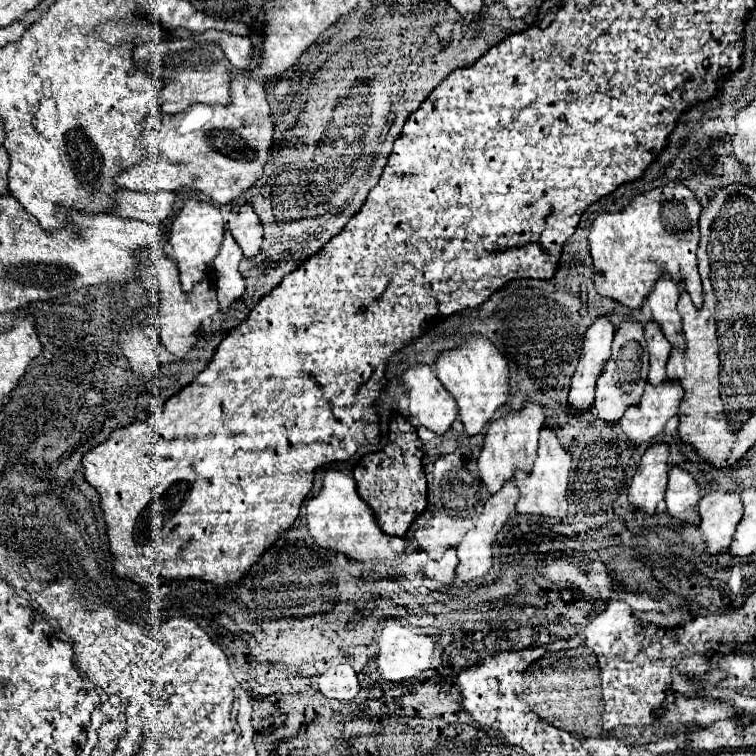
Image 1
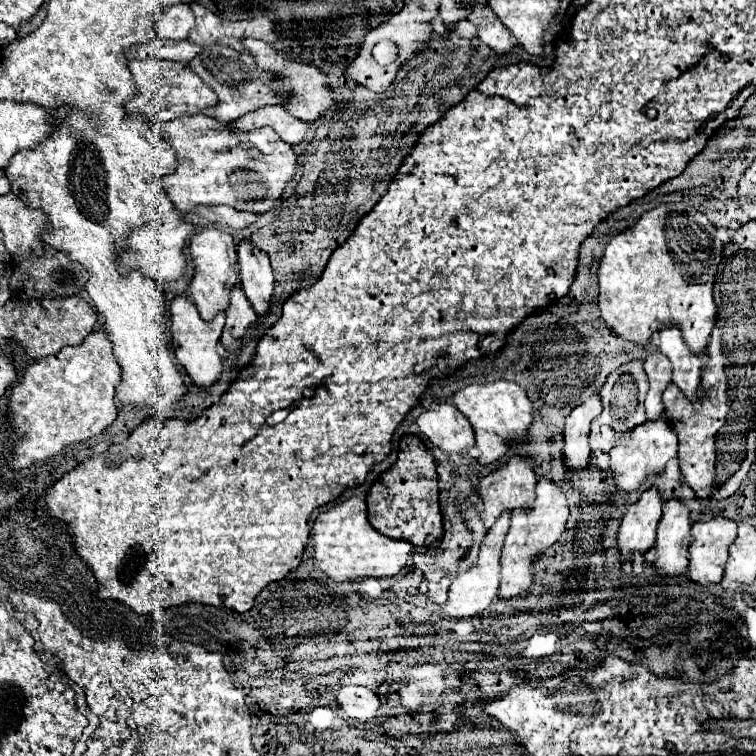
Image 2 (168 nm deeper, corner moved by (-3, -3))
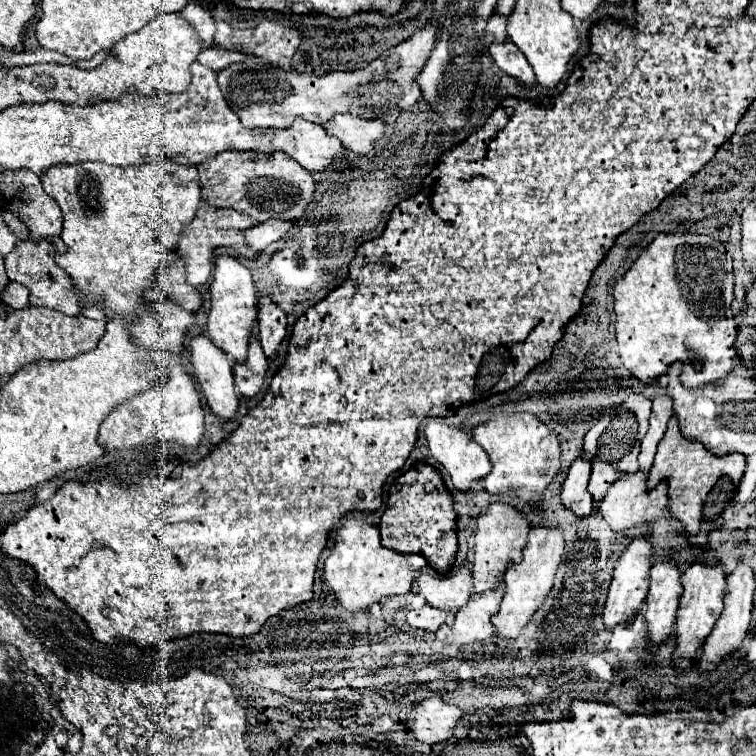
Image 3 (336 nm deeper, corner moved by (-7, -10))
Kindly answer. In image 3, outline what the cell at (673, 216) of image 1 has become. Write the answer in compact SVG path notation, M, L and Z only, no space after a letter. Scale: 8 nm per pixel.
M658 233L654 241L640 251L640 257L626 275L614 285L618 353L630 375L648 381L666 373L672 361L684 361L684 387L700 387L726 377L734 367L732 359L738 355L734 351L736 321L732 313L732 285L732 255L718 239L698 233Z

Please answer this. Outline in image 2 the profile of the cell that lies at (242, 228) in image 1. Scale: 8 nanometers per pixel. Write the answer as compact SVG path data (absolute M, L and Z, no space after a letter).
M250 240L238 244L240 278L242 288L258 316L266 316L270 310L270 298L274 292L274 276L268 256L258 250Z

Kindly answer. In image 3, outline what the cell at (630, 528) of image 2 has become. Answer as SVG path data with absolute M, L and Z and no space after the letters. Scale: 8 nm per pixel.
M648 533L634 537L616 563L614 577L612 577L610 591L608 591L608 599L606 599L606 605L604 605L604 623L606 623L608 629L612 629L614 625L628 621L632 615L636 615L642 607L642 601L646 599L648 581L650 581L650 559L652 559L650 537L652 535L648 535Z

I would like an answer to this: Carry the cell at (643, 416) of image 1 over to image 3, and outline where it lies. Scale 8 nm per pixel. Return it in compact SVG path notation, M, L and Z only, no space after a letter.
M636 471L630 475L620 475L620 479L616 479L610 485L610 489L608 489L606 497L602 499L598 511L604 515L604 519L608 521L608 525L614 531L624 531L632 525L646 523L646 521L658 519L662 515L666 501L668 501L668 487L664 481L660 481L654 489L648 489L646 479L648 479L648 475L642 475L642 471Z

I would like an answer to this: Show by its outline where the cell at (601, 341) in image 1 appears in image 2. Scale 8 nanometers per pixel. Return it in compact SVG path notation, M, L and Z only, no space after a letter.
M596 394L586 404L574 408L570 412L570 416L566 418L562 458L564 458L564 466L568 470L584 470L588 466L590 424L596 416L600 416L600 412L602 412L600 394Z

